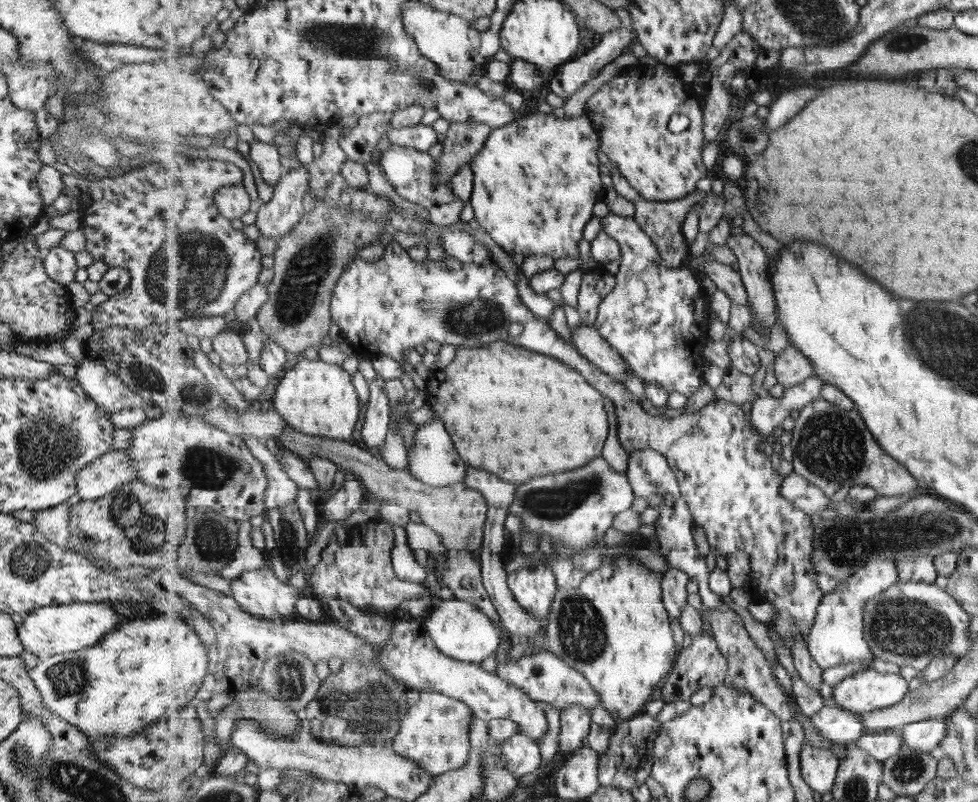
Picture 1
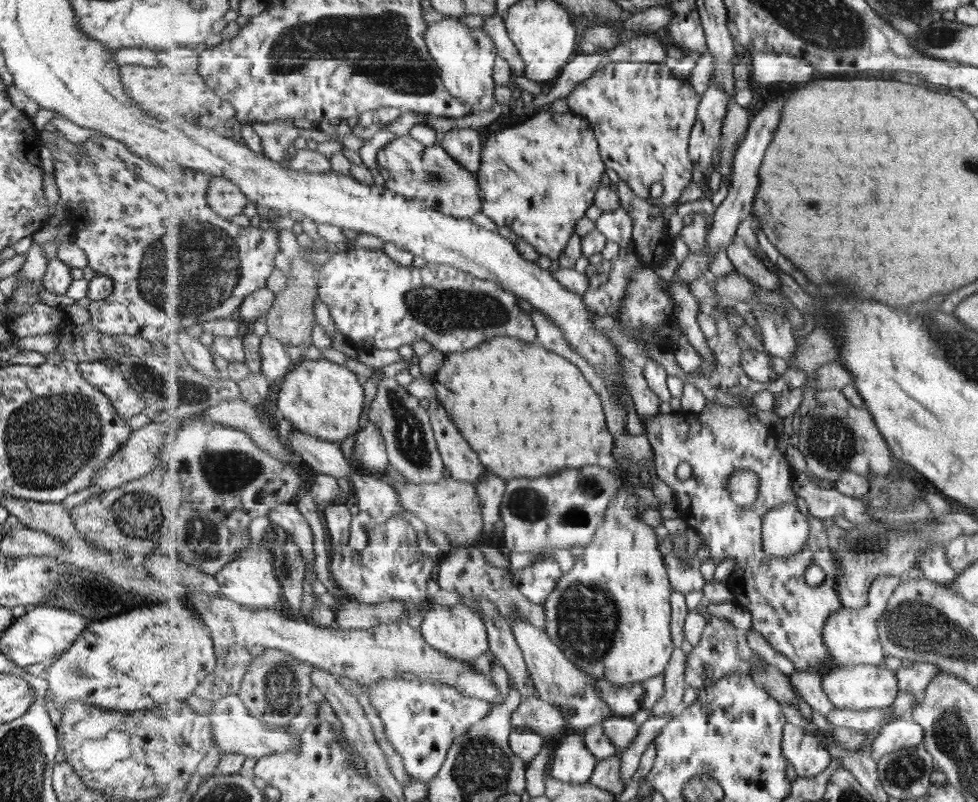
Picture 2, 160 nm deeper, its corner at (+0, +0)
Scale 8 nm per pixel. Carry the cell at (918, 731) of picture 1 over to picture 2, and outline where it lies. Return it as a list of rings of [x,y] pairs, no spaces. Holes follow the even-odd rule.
[[[893,720],[890,724],[884,725],[874,738],[871,755],[879,760],[882,756],[901,749],[913,749],[923,744],[925,733],[923,726],[914,720]]]

